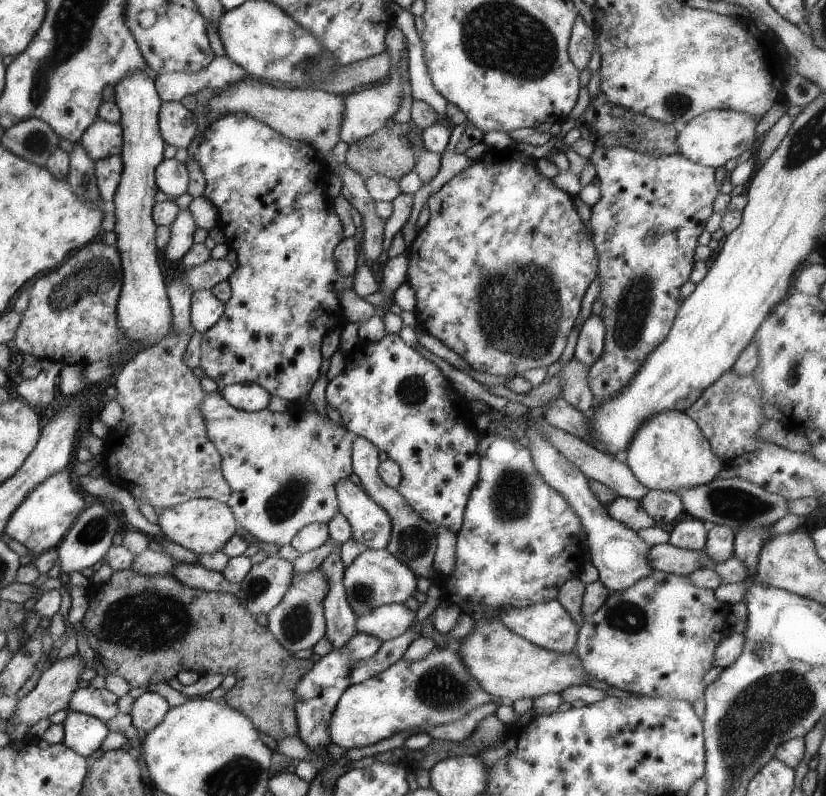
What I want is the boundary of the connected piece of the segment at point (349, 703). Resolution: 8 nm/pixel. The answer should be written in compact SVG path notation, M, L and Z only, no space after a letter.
M434 647L425 658L408 662L401 658L385 668L383 672L366 679L364 682L349 685L341 694L335 710L329 718L329 724L325 726L329 732L329 742L342 749L367 747L380 742L402 730L411 728L425 728L425 726L437 726L463 718L467 712L476 706L481 706L486 702L492 702L492 697L481 690L479 682L473 680L463 666L459 654L455 649Z

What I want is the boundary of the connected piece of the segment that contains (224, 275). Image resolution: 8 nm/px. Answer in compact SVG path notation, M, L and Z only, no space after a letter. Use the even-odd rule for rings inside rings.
M205 260L203 264L187 269L185 271L185 280L187 286L193 290L211 289L215 284L227 280L233 272L234 264L227 260Z

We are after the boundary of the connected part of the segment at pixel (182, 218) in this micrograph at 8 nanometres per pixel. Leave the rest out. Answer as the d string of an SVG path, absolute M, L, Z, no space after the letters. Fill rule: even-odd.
M188 208L179 210L173 218L170 228L170 238L165 246L165 258L169 262L179 263L183 254L191 248L193 243L193 232L197 228L195 218L191 216Z

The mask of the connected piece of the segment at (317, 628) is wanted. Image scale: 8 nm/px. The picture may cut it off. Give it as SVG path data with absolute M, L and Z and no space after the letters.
M317 570L307 574L293 574L291 584L287 586L281 602L269 610L267 626L276 642L289 653L312 648L325 634L325 618L322 606L325 594L329 590L327 578Z

